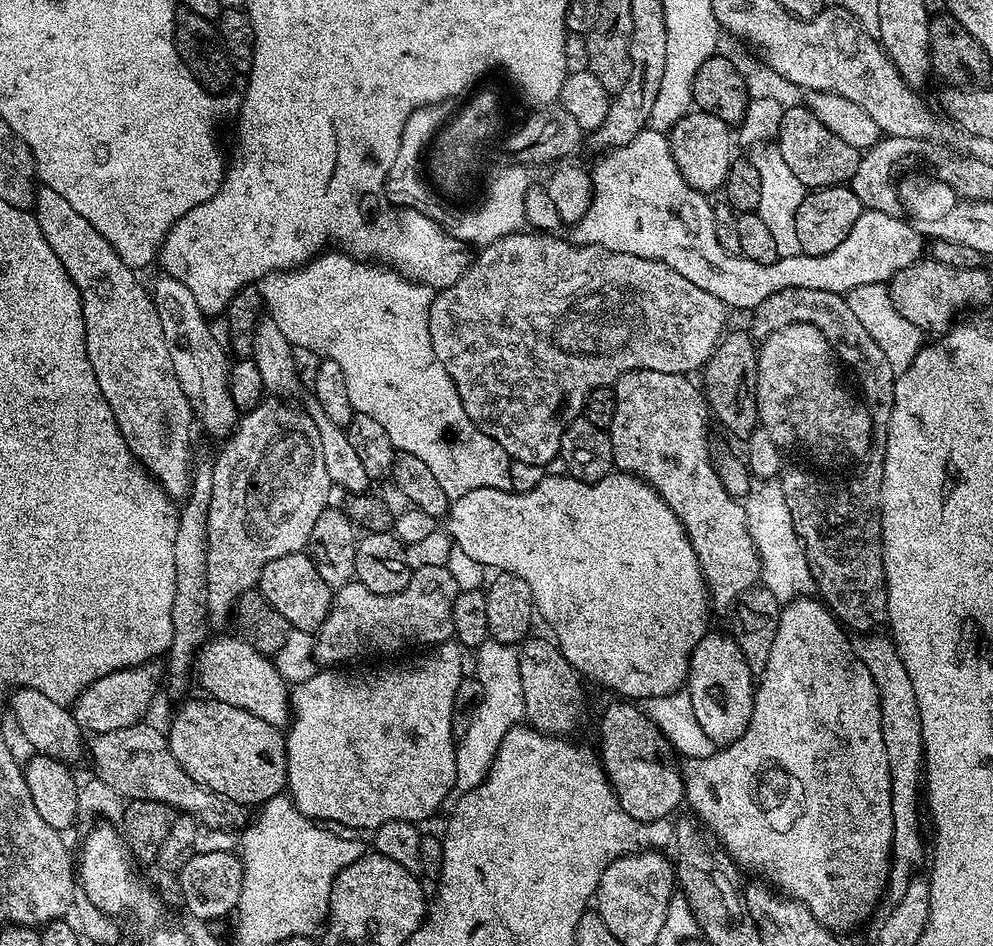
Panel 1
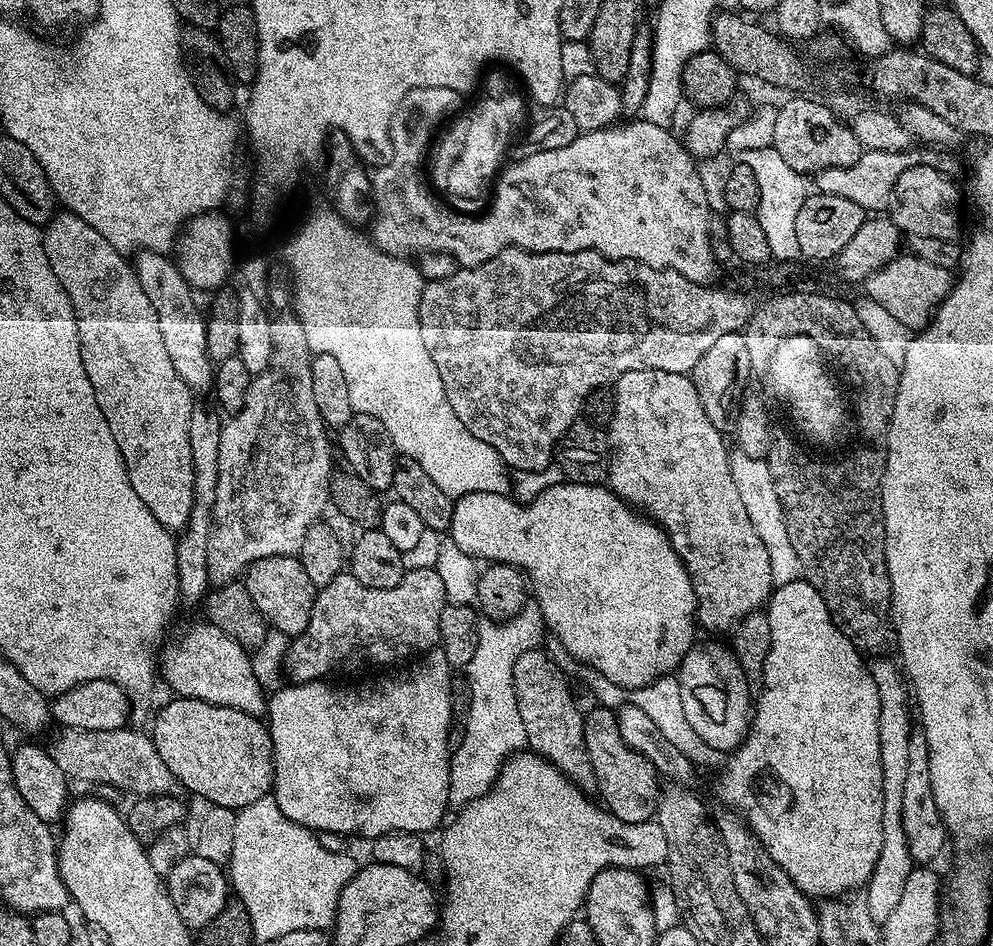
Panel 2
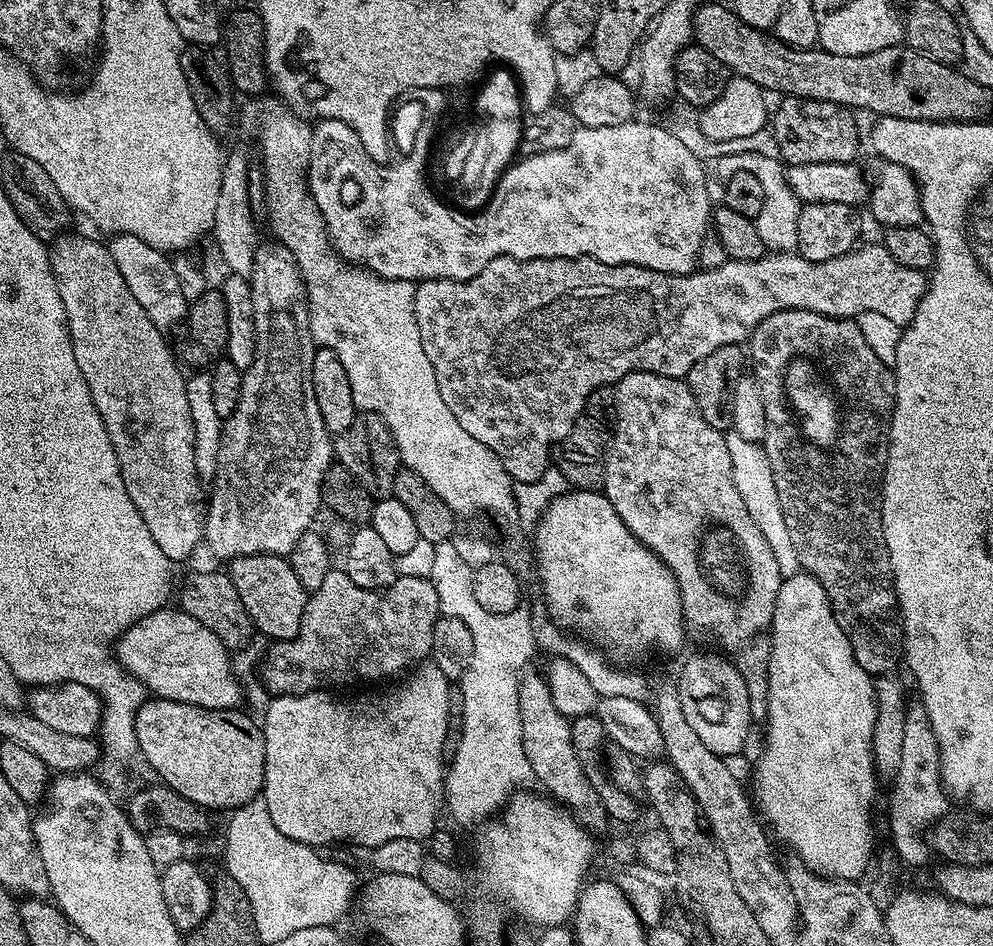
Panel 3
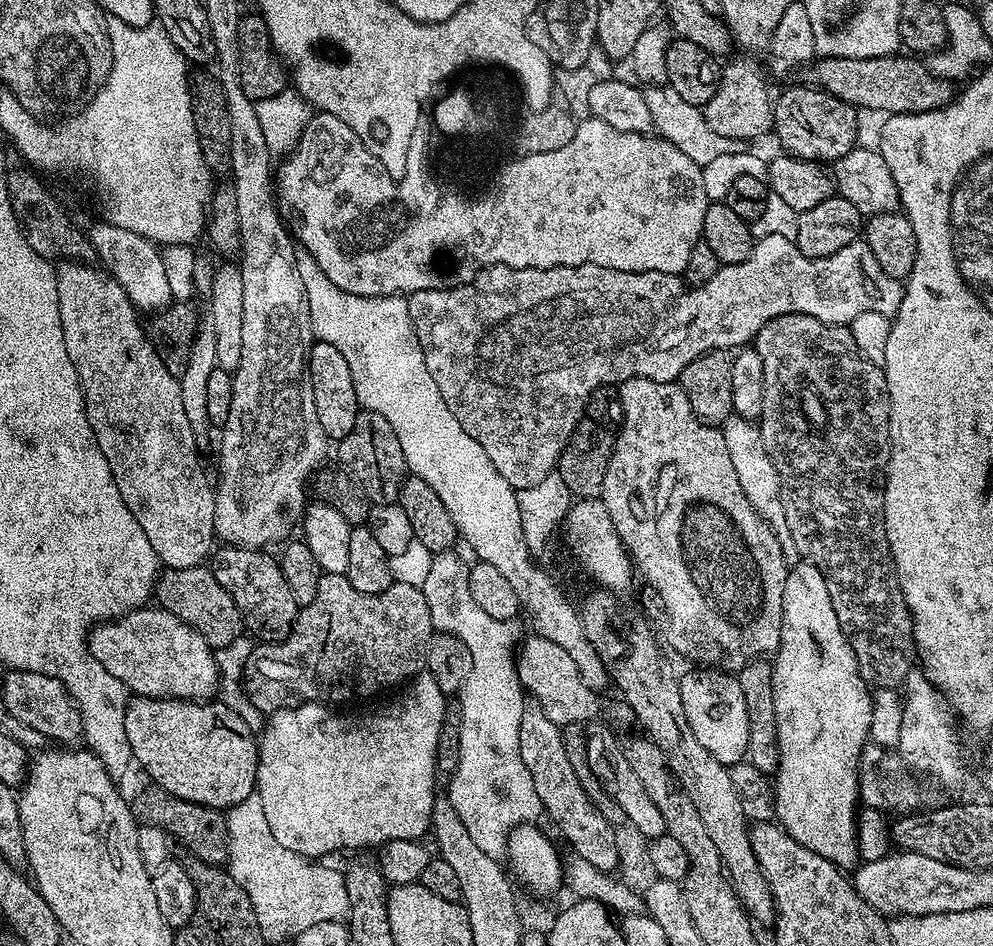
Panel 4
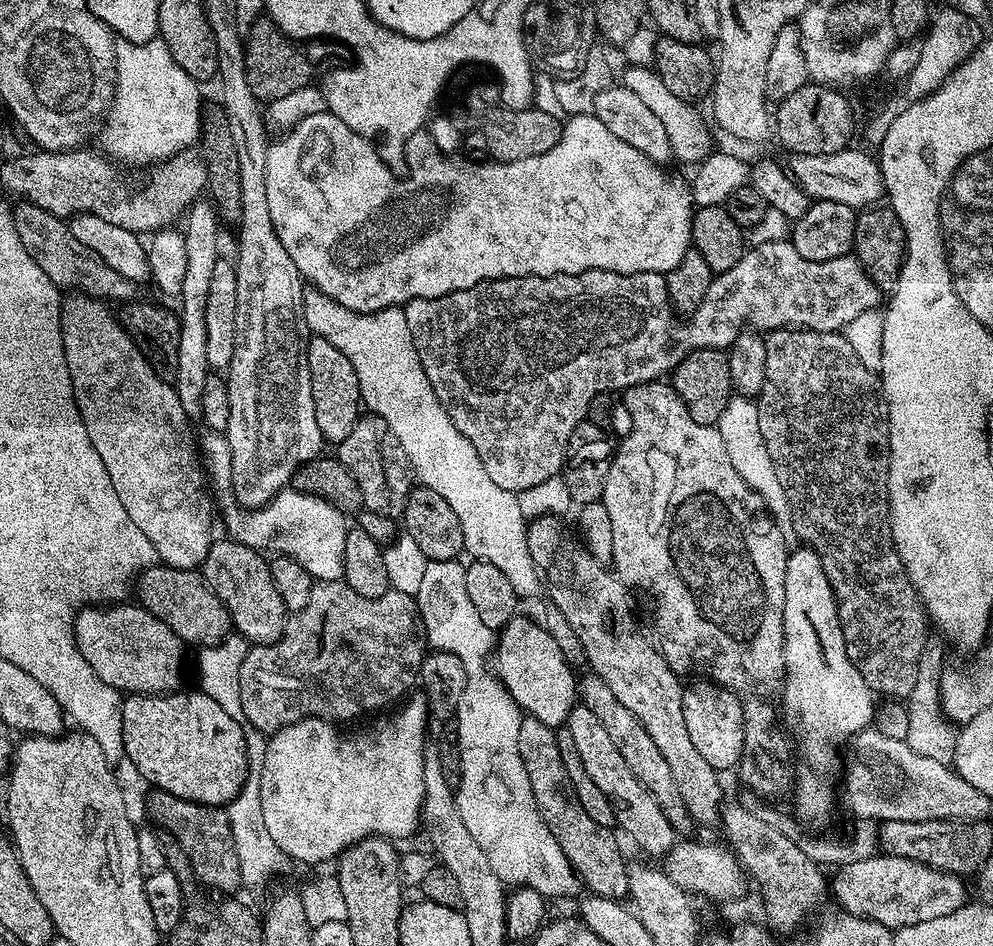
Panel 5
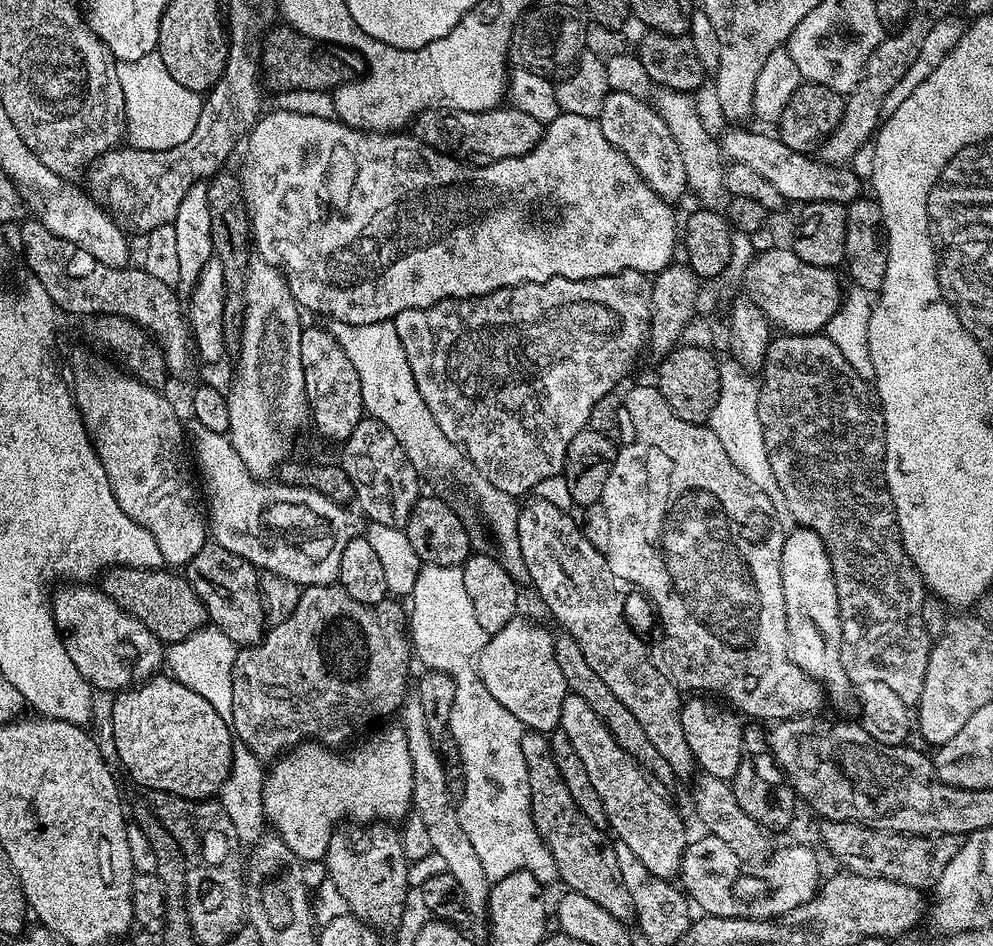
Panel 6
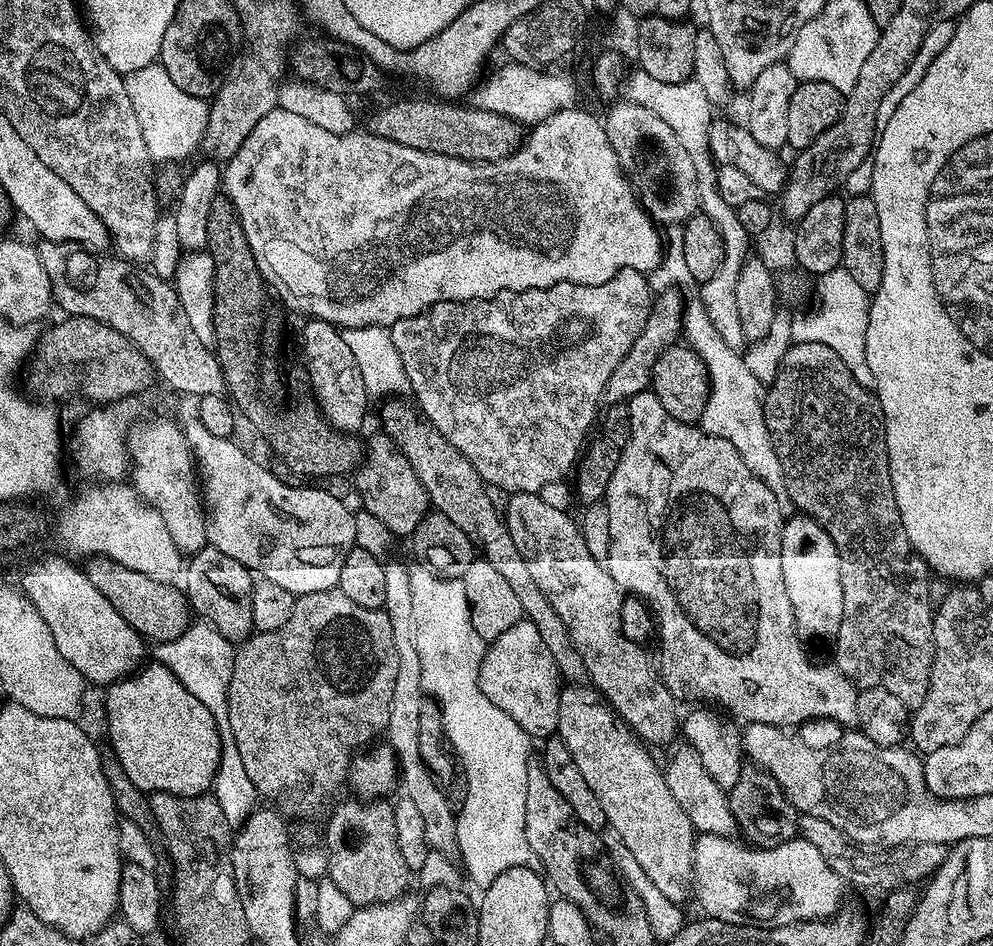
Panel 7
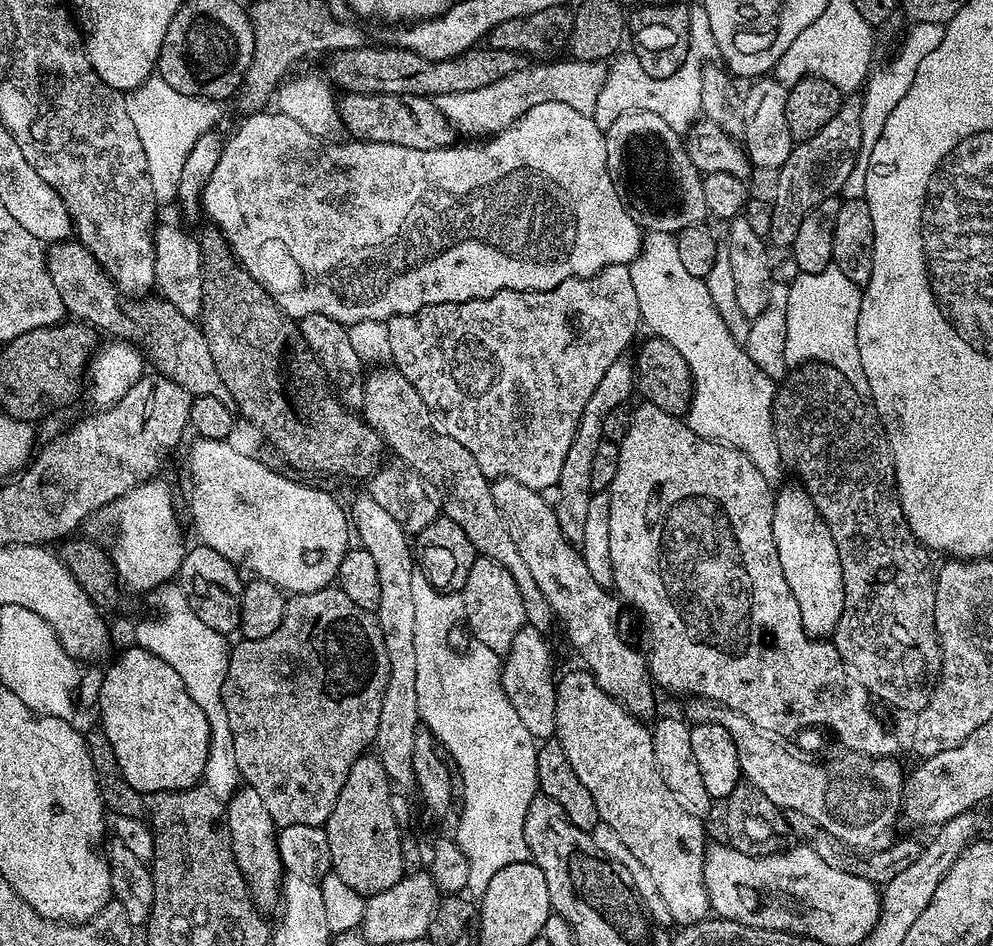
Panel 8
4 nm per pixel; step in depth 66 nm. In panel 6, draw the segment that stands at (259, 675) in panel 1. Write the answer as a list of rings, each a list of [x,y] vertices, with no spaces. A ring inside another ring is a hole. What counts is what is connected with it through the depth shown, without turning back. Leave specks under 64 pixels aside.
[[[60,586],[51,597],[52,617],[70,660],[93,689],[115,694],[151,680],[166,660],[162,641],[96,586]]]

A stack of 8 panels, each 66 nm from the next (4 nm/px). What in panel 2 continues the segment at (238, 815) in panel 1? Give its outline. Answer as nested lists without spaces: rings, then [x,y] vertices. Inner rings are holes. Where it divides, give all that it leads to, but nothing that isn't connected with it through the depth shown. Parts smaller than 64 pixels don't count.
[[[125,726],[114,730],[70,728],[61,733],[53,744],[47,745],[47,750],[50,758],[62,766],[69,781],[85,780],[88,784],[102,784],[121,793],[133,792],[131,795],[136,798],[170,796],[177,791],[174,774],[170,774],[166,762],[162,762],[147,731],[135,732],[132,726]]]

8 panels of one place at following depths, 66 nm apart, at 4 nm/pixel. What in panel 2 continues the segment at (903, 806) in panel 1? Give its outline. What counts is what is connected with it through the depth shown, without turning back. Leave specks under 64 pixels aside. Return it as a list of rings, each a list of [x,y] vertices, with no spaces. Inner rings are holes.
[[[876,658],[871,661],[872,677],[878,686],[880,695],[880,721],[878,722],[878,746],[882,754],[882,790],[884,791],[884,817],[882,818],[882,854],[878,856],[878,862],[872,871],[872,877],[868,879],[866,887],[862,892],[862,899],[866,910],[870,910],[870,918],[883,926],[886,918],[898,907],[898,901],[902,899],[902,889],[906,887],[906,878],[910,878],[914,861],[907,846],[906,833],[903,830],[902,822],[902,792],[906,781],[906,770],[909,765],[910,738],[914,733],[914,716],[908,713],[910,708],[910,688],[906,683],[906,677],[895,663],[888,661],[888,658]]]

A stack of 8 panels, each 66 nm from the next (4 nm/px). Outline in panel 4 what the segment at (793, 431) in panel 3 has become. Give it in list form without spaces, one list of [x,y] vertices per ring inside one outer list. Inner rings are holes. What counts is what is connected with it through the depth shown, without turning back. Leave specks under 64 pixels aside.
[[[782,314],[766,322],[766,326],[758,330],[754,347],[758,350],[758,358],[762,358],[764,371],[762,414],[758,427],[766,454],[770,454],[774,470],[778,470],[776,483],[782,510],[786,510],[790,538],[794,538],[794,546],[801,557],[807,558],[826,578],[830,602],[834,602],[834,614],[838,614],[838,622],[850,642],[850,650],[854,650],[865,684],[873,689],[899,689],[907,678],[907,672],[914,666],[917,654],[912,615],[896,577],[884,525],[884,477],[892,453],[892,441],[883,367],[861,354],[851,327],[818,322],[818,318],[810,318],[806,314]],[[804,380],[824,404],[827,419],[822,430],[814,430],[811,421],[798,410],[798,397]]]

